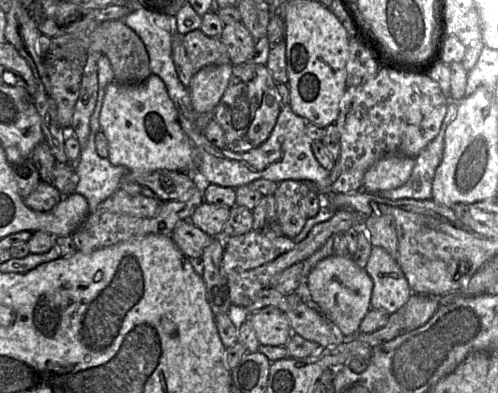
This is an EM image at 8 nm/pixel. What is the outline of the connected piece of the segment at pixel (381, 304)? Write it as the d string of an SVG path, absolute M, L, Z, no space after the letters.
M373 246L364 269L373 281L370 301L371 309L385 311L389 315L399 311L409 300L413 292L398 262L383 248Z

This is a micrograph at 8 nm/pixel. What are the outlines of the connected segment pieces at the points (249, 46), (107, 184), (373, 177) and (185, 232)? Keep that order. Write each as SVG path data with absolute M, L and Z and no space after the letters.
M242 22L225 25L219 37L226 46L231 63L248 63L255 51L256 40Z
M97 101L90 119L88 142L83 147L80 158L71 162L79 177L76 193L87 199L90 212L112 196L122 186L125 175L130 172L125 166L115 166L108 158L101 158L97 152L96 134L100 127L101 109L101 101Z
M391 154L379 159L364 174L362 190L379 193L402 186L414 167L414 158Z
M181 220L171 233L171 238L183 254L190 259L200 259L213 237L190 222Z

